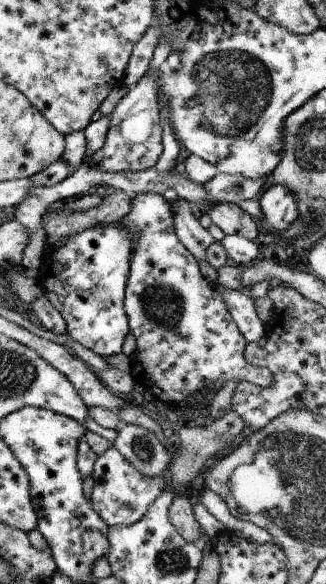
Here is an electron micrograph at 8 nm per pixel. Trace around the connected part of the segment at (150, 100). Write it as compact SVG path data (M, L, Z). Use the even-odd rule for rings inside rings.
M158 73L153 76L146 74L140 79L140 82L131 87L130 92L116 105L114 112L110 115L110 124L105 140L105 145L95 153L89 153L87 162L91 167L101 171L111 173L123 173L143 171L155 167L155 162L163 150L161 146L161 116L159 116L158 102Z

